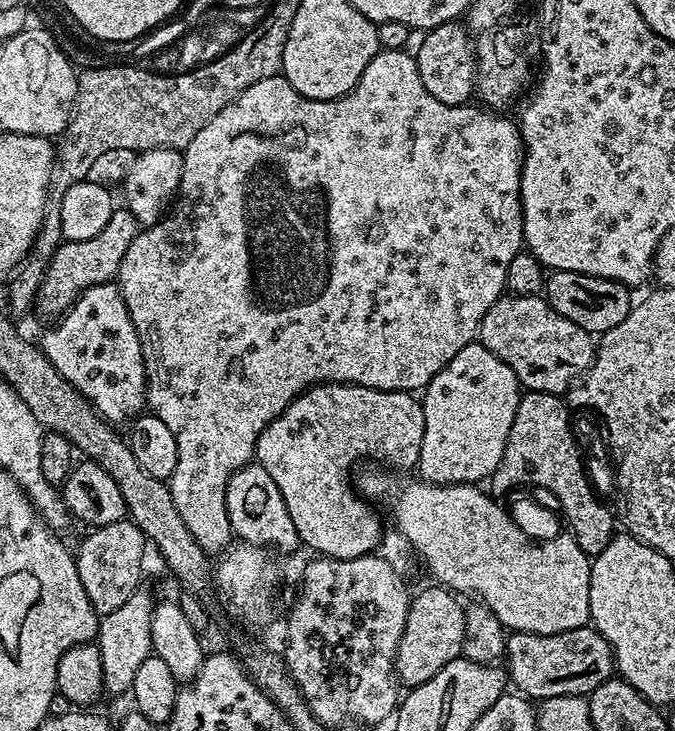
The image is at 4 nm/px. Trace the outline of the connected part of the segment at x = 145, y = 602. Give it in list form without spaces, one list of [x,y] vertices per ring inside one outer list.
[[[137,590],[130,594],[124,605],[103,616],[100,622],[98,643],[102,654],[102,678],[104,691],[109,697],[120,696],[123,692],[125,695],[131,689],[134,674],[138,674],[138,666],[142,666],[142,662],[146,662],[146,658],[153,655],[150,622],[154,599],[152,600],[150,593],[144,591]]]

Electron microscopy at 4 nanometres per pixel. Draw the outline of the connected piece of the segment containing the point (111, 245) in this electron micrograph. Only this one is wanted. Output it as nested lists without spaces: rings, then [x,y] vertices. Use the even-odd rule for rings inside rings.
[[[120,206],[113,211],[110,222],[106,222],[103,230],[94,234],[94,238],[86,238],[82,242],[64,240],[56,247],[56,253],[44,271],[44,281],[36,295],[35,307],[41,308],[48,316],[60,318],[90,286],[115,281],[120,275],[122,258],[126,258],[126,250],[130,250],[130,242],[134,242],[141,228],[134,214],[130,214],[127,207]]]

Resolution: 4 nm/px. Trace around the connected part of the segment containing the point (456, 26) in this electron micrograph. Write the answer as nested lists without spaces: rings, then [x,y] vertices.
[[[460,22],[443,24],[437,28],[427,29],[423,33],[424,41],[420,49],[415,49],[418,74],[422,78],[422,86],[438,98],[438,102],[446,102],[446,106],[468,104],[476,92],[476,49],[472,37],[465,25]]]

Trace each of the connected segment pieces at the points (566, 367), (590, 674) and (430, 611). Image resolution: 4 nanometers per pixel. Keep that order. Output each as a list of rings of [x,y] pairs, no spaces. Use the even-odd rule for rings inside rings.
[[[505,294],[501,296],[490,310],[486,310],[486,318],[482,318],[480,331],[478,333],[479,343],[486,346],[506,366],[514,370],[514,374],[520,380],[521,389],[530,392],[549,392],[555,396],[567,393],[588,371],[592,361],[596,359],[597,341],[593,333],[582,330],[582,326],[574,326],[570,318],[562,318],[558,310],[554,310],[548,305],[547,299],[543,295],[534,296],[514,296]]]
[[[591,626],[578,630],[566,630],[562,634],[534,634],[533,632],[512,632],[507,637],[506,676],[517,693],[531,698],[533,701],[549,700],[555,696],[587,697],[602,682],[613,679],[616,658],[612,655],[610,642],[602,638],[602,634]]]
[[[443,586],[431,587],[411,597],[405,632],[397,646],[394,672],[399,683],[408,684],[409,689],[430,682],[446,662],[454,662],[462,656],[463,635],[466,634],[465,605],[456,601],[459,600],[457,593]]]

